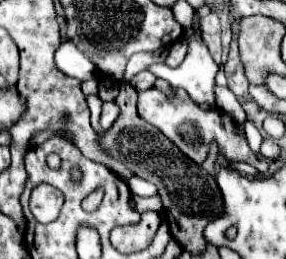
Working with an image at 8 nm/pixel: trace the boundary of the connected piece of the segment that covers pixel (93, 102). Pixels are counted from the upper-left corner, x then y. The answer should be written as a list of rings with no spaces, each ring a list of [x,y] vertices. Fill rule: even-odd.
[[[88,95],[86,97],[86,101],[88,101],[88,107],[90,107],[90,121],[92,121],[92,129],[98,133],[98,135],[102,135],[104,133],[104,129],[98,125],[98,117],[100,117],[100,107],[102,107],[102,101],[100,101],[100,97],[98,95]]]

